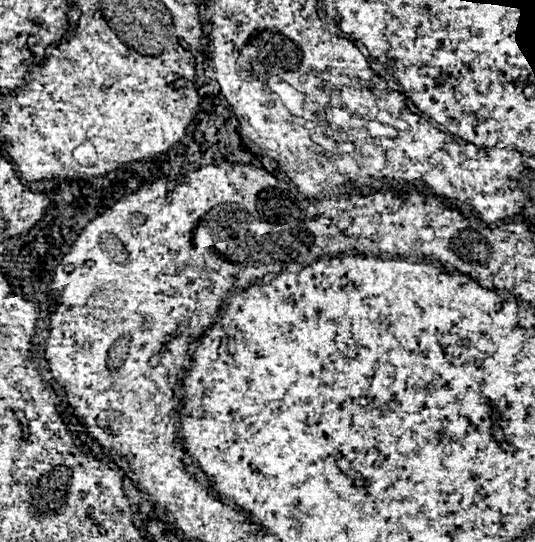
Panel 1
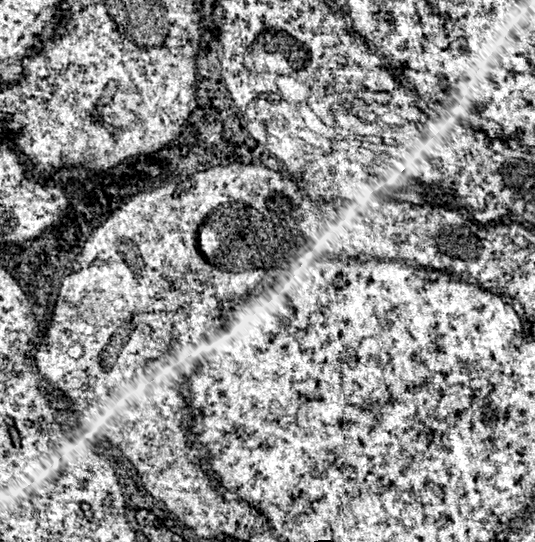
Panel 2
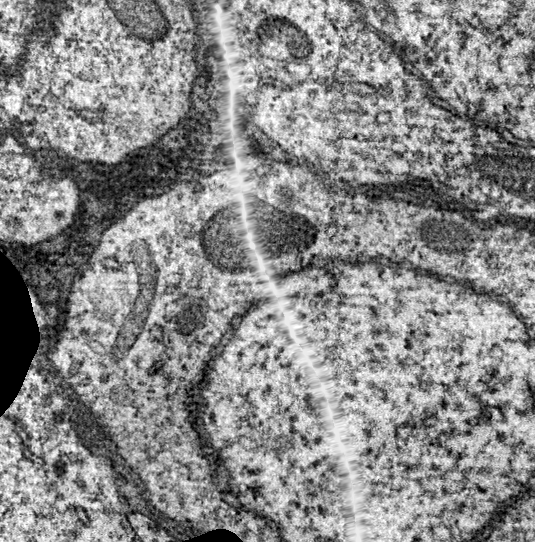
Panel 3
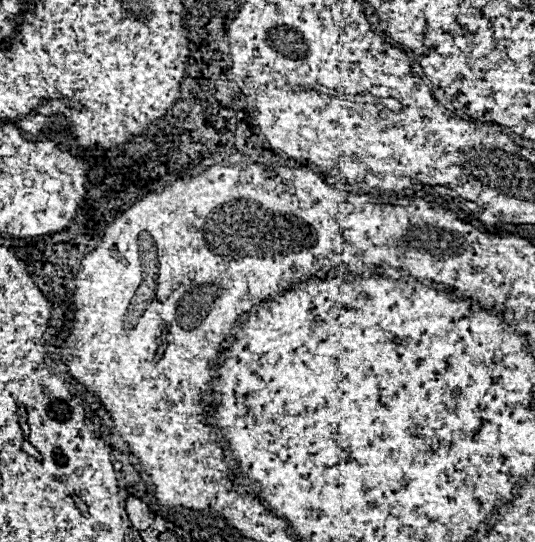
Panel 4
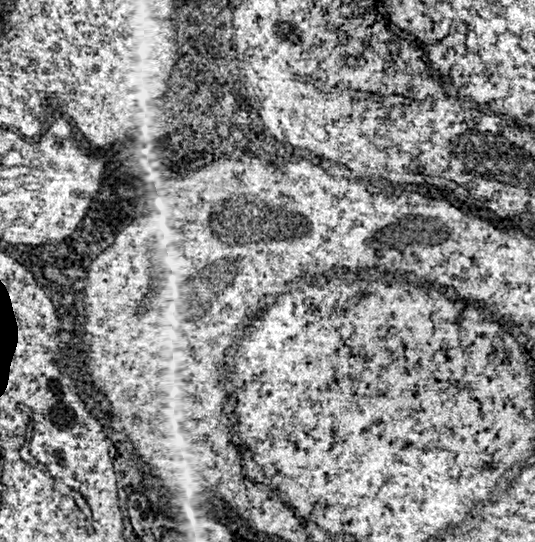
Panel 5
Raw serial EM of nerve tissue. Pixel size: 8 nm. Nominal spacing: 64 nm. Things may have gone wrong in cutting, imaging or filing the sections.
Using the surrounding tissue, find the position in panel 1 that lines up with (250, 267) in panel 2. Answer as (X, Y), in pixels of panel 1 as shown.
(261, 262)

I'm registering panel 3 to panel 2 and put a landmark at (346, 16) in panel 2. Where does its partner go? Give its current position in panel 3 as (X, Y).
(348, 7)

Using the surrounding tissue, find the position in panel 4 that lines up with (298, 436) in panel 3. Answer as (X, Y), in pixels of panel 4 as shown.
(296, 430)

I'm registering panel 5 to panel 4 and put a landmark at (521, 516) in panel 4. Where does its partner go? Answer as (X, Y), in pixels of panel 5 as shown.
(520, 508)

